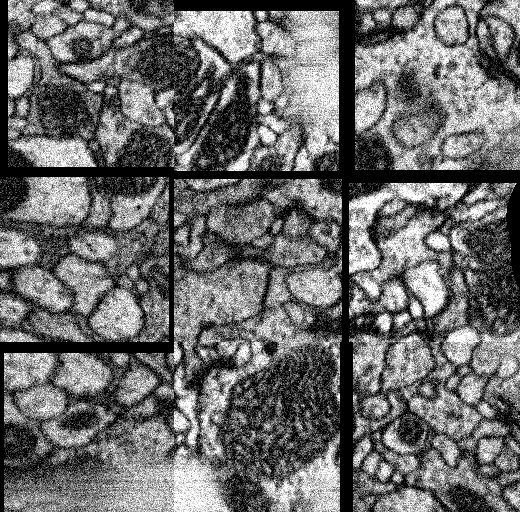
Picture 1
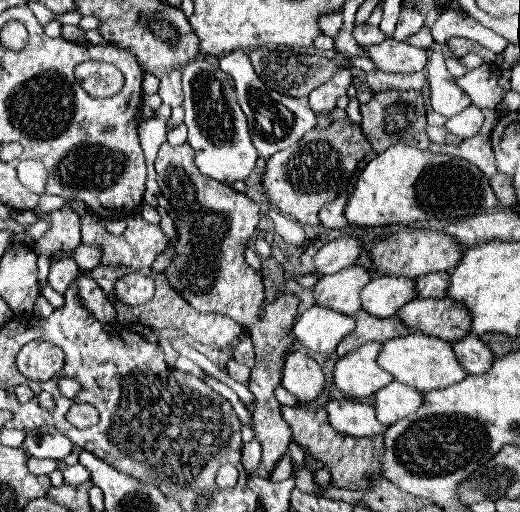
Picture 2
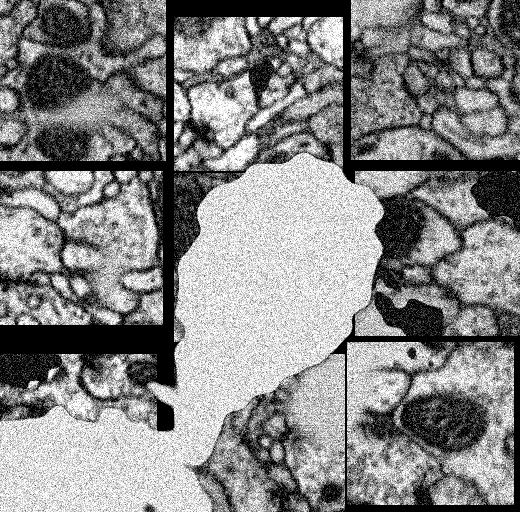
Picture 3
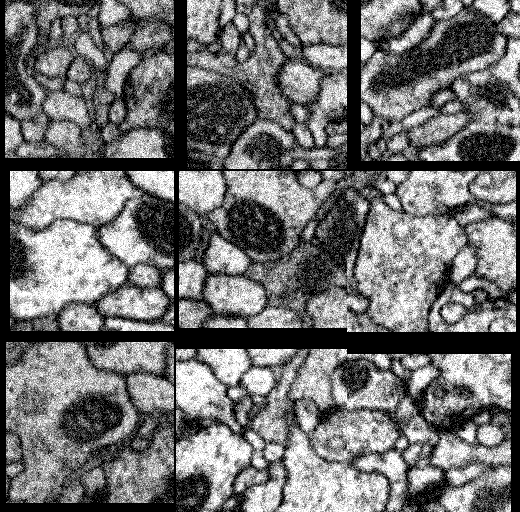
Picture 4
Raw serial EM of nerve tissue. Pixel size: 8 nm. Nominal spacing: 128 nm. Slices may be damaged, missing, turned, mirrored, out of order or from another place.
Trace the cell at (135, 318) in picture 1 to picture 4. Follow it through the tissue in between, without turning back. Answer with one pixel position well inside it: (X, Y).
(229, 357)

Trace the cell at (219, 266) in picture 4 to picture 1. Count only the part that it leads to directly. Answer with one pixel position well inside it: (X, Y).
(100, 246)

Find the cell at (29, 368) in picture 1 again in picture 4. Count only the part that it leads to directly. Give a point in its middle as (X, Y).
(125, 348)

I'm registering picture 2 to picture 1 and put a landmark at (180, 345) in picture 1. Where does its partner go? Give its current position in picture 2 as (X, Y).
(267, 353)

